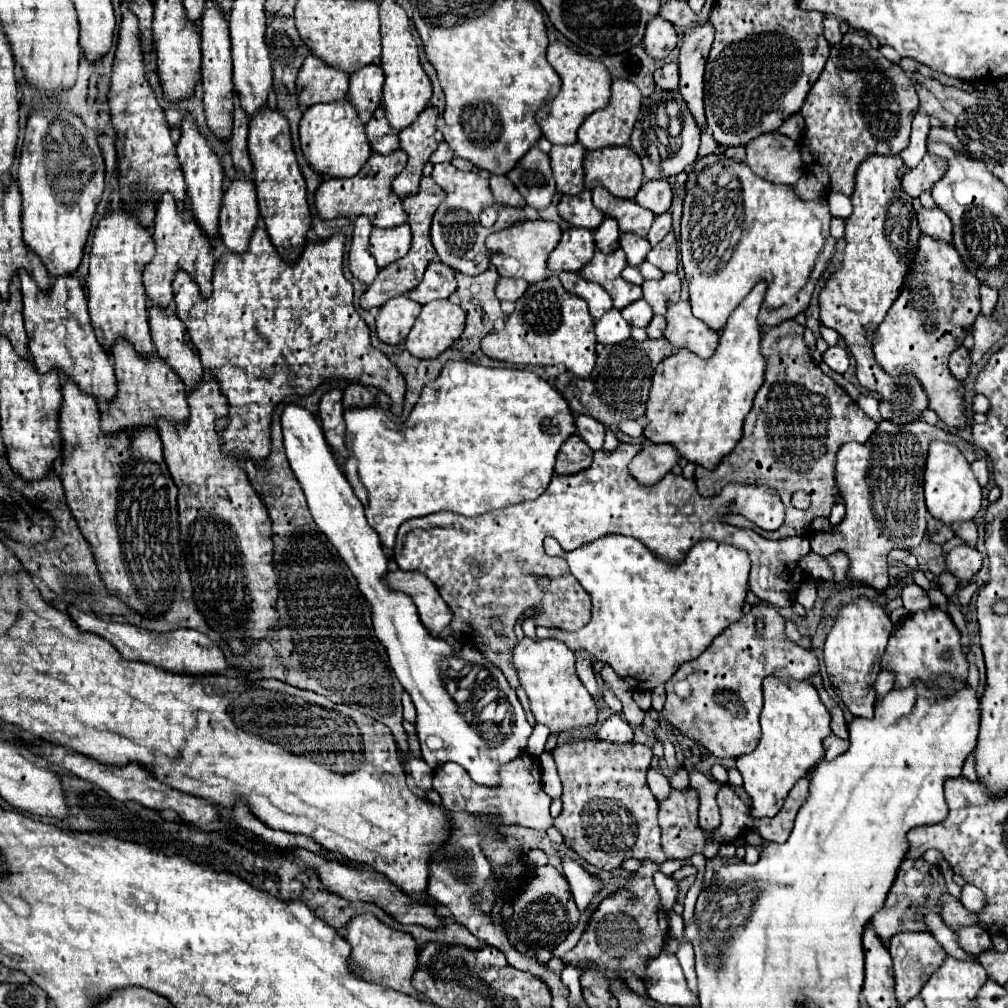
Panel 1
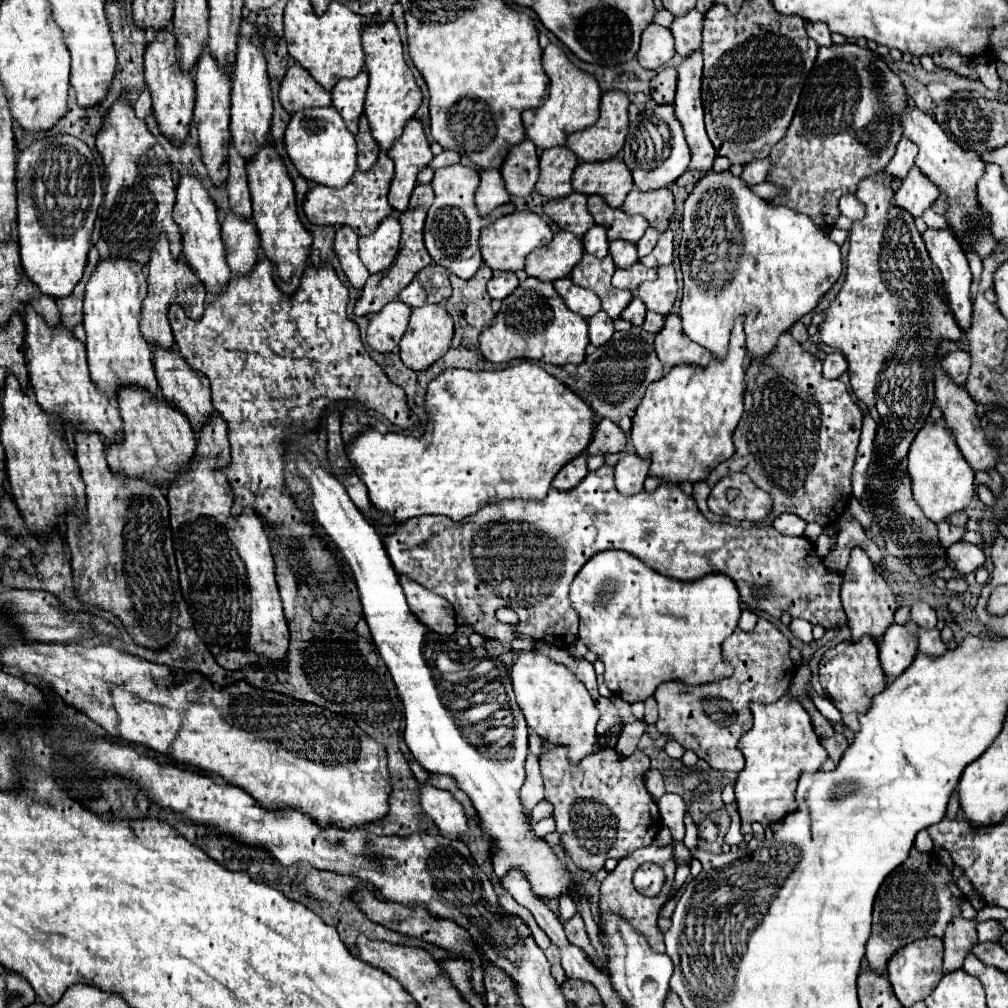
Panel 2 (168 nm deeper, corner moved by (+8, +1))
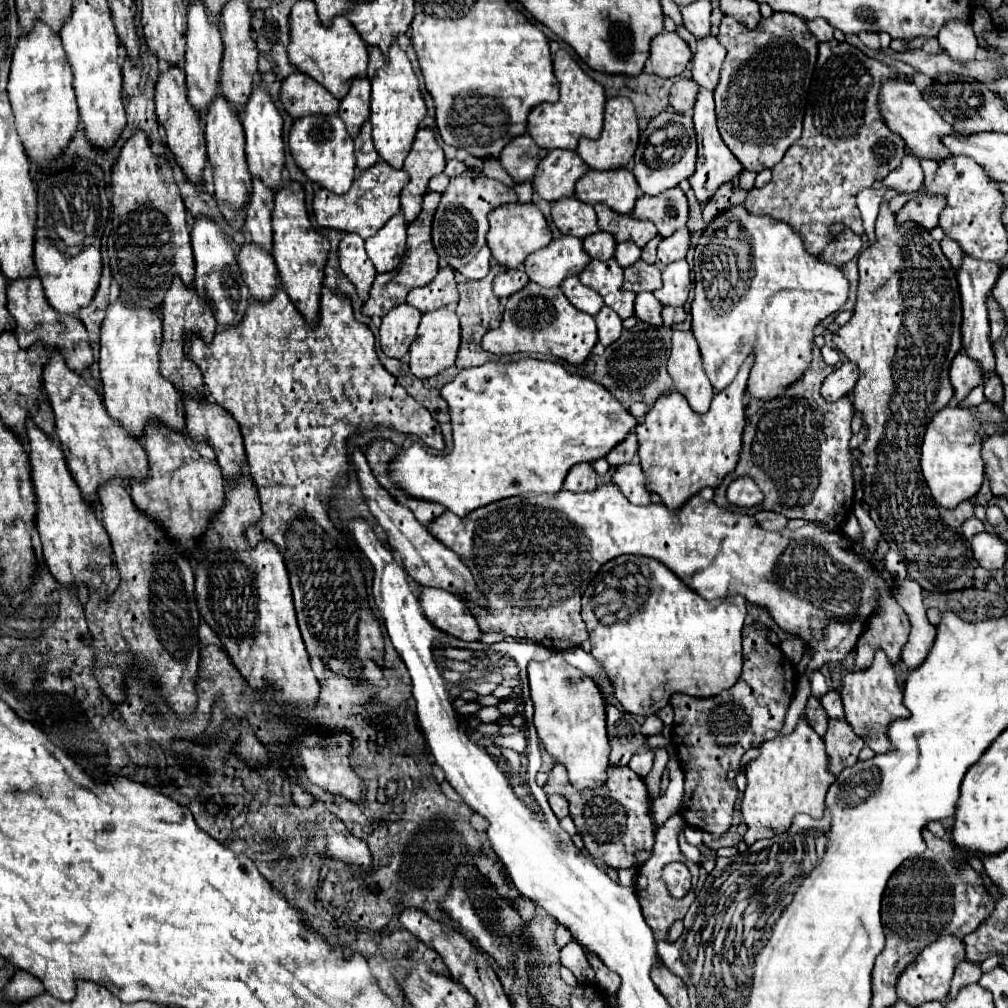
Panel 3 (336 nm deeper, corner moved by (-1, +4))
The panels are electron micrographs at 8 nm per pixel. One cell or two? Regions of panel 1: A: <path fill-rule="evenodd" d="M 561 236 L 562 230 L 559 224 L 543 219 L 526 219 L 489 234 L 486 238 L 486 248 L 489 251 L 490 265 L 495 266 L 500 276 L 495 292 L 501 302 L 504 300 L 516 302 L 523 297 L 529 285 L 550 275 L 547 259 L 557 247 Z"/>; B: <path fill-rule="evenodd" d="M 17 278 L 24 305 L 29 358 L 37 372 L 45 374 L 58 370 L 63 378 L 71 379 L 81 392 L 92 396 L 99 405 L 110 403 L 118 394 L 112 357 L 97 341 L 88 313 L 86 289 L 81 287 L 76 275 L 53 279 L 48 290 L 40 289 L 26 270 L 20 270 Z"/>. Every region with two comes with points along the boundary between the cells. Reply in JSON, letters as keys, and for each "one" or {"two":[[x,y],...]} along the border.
{"A":{"two":[[500,277],[521,277],[529,284]]},"B":"one"}

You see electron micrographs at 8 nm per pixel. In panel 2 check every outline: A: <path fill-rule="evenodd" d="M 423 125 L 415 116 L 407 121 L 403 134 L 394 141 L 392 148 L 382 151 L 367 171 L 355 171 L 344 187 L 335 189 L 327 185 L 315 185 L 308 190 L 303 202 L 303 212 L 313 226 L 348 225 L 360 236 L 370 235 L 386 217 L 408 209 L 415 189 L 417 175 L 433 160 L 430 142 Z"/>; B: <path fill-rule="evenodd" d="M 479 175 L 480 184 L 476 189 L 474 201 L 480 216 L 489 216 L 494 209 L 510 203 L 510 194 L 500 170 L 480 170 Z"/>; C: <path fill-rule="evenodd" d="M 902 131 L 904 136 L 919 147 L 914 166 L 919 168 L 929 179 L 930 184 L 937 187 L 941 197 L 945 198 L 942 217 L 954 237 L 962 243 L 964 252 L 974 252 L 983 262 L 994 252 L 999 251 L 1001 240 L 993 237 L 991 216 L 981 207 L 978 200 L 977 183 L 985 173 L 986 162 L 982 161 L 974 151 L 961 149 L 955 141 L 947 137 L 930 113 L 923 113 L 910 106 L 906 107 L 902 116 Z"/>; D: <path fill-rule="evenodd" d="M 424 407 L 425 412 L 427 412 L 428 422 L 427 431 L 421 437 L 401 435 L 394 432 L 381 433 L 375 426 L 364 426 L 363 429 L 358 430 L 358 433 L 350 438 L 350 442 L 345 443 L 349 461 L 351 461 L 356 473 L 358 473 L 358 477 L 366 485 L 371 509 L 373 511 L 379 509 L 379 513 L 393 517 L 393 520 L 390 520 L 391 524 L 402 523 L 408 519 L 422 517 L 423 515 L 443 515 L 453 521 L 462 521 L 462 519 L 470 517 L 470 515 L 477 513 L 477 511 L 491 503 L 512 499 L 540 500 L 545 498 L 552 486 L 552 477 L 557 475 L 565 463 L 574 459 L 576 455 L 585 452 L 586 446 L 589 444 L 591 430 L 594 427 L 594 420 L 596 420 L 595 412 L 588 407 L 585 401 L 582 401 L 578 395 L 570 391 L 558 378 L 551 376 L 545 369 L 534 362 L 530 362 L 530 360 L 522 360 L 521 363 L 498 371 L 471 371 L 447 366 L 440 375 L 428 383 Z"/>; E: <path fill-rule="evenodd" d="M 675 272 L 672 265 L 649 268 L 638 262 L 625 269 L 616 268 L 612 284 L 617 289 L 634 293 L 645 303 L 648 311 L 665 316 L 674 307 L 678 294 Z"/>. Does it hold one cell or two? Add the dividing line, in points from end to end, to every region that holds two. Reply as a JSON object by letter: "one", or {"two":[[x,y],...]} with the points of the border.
{"A":{"two":[[386,152],[393,164],[393,174],[388,186],[387,201],[395,212]]},"B":"one","C":"one","D":"one","E":{"two":[[658,268],[656,277],[652,280],[643,281],[636,288],[634,294]]}}

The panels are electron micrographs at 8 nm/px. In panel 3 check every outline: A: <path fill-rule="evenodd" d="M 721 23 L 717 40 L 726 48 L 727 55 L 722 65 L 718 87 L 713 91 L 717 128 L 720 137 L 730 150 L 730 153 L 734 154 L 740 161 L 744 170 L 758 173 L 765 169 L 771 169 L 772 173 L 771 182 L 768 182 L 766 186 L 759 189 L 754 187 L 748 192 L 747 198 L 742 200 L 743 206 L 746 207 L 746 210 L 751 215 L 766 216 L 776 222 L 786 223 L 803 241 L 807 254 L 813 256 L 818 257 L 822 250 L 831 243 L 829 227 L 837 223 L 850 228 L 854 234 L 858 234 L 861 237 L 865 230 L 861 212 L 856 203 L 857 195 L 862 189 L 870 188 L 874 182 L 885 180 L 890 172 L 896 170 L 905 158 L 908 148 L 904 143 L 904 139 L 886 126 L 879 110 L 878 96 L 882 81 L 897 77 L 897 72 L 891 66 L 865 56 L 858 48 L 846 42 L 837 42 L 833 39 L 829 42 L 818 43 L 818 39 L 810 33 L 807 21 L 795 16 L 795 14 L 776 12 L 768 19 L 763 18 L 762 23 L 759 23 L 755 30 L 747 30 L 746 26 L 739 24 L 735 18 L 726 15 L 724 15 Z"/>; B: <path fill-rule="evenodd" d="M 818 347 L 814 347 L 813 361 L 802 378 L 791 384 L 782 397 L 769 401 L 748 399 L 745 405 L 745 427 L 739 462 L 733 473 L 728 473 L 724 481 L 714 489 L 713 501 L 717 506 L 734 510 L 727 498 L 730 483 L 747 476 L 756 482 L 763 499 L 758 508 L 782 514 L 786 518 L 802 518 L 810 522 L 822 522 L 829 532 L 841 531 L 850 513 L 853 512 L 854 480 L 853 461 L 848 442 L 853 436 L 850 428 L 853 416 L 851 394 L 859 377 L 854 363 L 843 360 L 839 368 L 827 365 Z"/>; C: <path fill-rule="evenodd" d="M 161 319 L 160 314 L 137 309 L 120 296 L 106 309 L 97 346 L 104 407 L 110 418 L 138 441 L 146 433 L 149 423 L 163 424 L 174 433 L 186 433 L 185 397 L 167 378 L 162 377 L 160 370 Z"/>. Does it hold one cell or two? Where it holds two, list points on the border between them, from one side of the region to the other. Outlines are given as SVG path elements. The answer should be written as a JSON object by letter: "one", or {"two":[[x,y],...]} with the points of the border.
{"A":{"two":[[818,43],[800,136],[783,154],[781,159],[770,168]]},"B":{"two":[[835,369],[821,382],[819,393],[830,402],[841,397],[849,397]]},"C":"one"}

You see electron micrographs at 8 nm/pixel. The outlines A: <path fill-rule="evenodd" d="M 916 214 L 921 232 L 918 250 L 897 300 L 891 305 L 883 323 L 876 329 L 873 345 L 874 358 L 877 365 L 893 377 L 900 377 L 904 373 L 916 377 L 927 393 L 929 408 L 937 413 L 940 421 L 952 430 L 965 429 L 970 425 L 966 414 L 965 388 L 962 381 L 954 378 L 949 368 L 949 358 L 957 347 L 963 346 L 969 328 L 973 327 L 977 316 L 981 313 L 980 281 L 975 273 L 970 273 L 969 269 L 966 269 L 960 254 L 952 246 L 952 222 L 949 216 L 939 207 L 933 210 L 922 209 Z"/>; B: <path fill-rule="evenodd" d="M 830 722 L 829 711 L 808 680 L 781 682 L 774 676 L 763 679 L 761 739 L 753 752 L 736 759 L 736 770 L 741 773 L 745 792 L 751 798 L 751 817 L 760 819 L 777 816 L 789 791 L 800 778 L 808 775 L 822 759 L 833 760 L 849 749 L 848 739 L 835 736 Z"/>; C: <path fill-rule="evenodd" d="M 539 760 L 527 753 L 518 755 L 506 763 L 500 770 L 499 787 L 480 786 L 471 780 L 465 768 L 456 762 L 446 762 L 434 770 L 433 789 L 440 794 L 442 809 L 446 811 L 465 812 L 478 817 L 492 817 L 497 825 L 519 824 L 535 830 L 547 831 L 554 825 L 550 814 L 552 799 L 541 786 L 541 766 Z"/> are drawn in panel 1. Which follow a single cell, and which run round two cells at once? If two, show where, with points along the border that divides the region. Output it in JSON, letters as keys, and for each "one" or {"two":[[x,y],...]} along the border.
{"A":{"two":[[921,235],[929,235],[951,245]]},"B":{"two":[[831,733],[822,741],[824,758]]},"C":"one"}

